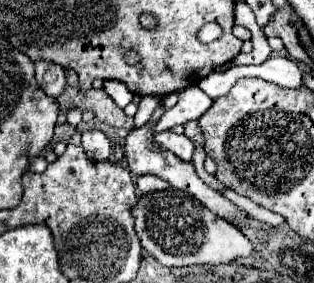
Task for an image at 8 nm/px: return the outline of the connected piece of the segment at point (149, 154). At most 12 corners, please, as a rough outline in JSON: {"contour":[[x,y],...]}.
{"contour":[[146,126],[126,136],[134,176],[154,174],[220,218],[242,226],[244,210],[196,176],[190,162],[162,150]]}

